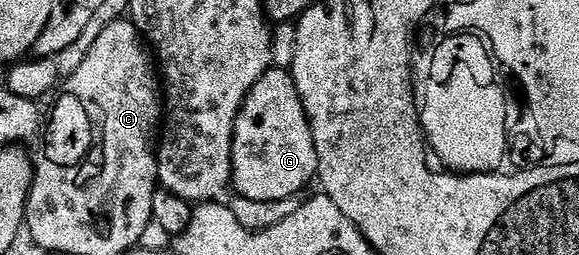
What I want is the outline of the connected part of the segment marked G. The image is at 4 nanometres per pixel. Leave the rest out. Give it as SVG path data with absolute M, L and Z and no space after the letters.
M273 66L250 90L236 120L236 134L232 139L232 184L237 188L235 191L254 202L278 202L282 198L300 196L303 188L317 179L319 167L312 125L308 123L308 115L292 81L291 71L284 69L283 72L279 66Z

